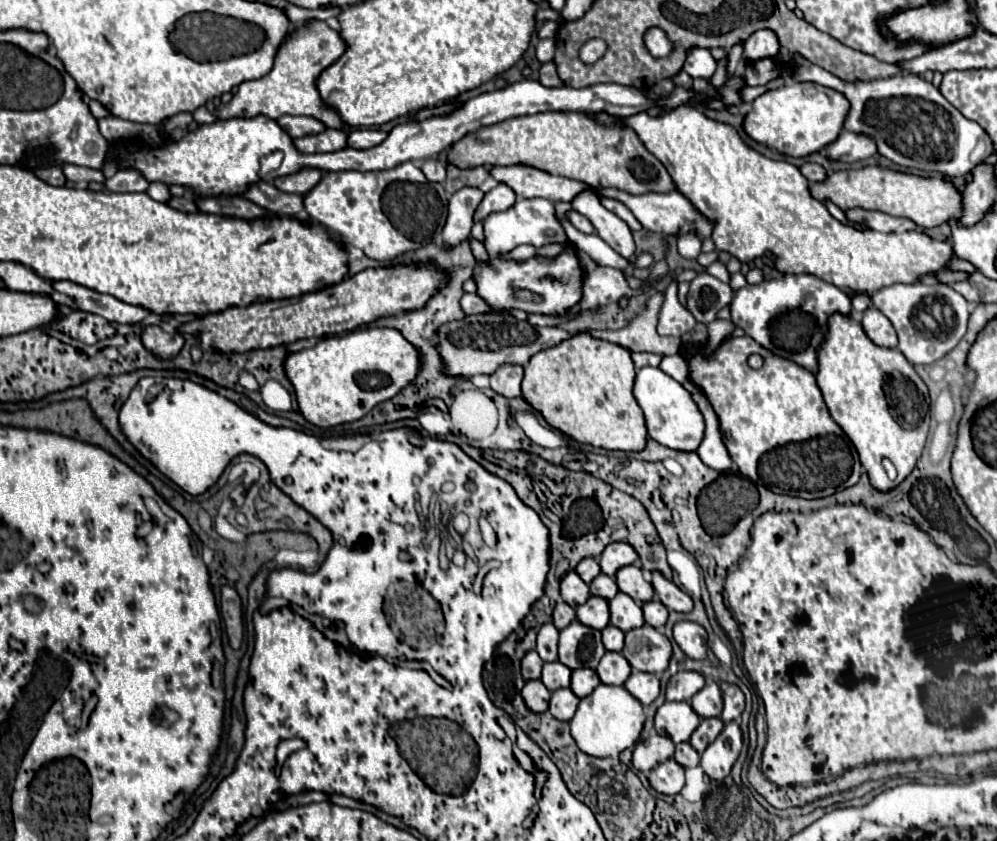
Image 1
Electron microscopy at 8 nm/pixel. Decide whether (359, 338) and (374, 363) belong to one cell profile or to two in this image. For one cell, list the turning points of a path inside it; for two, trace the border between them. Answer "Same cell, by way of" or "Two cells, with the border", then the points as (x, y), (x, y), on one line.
Same cell, by way of (362, 351)

